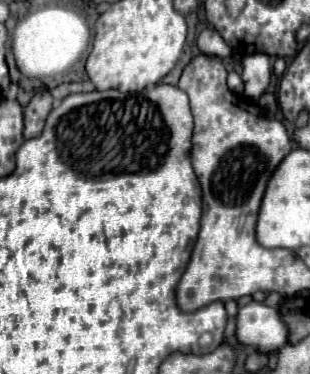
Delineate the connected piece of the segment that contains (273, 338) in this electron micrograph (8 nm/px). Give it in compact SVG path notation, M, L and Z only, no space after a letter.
M249 302L237 312L237 340L259 352L273 352L287 344L287 328L277 308L261 302Z

